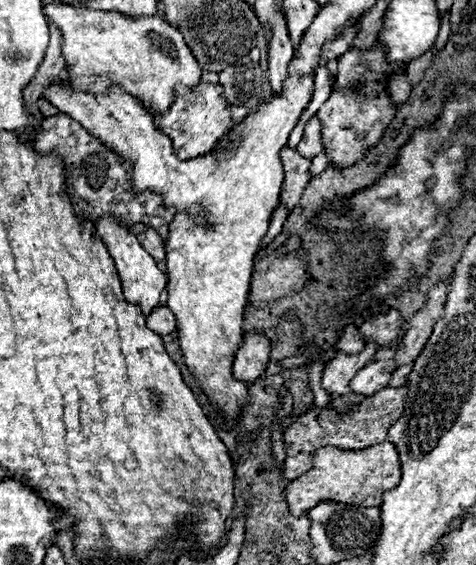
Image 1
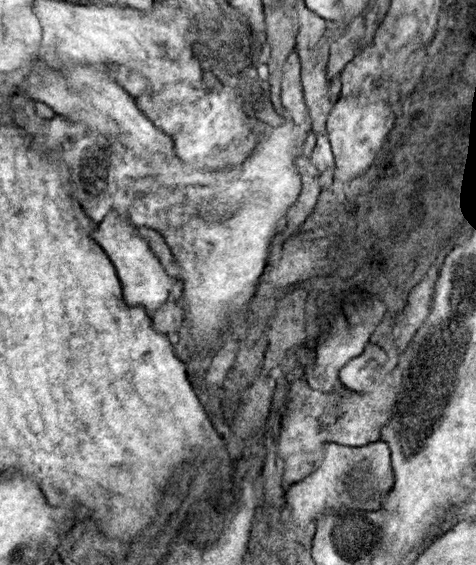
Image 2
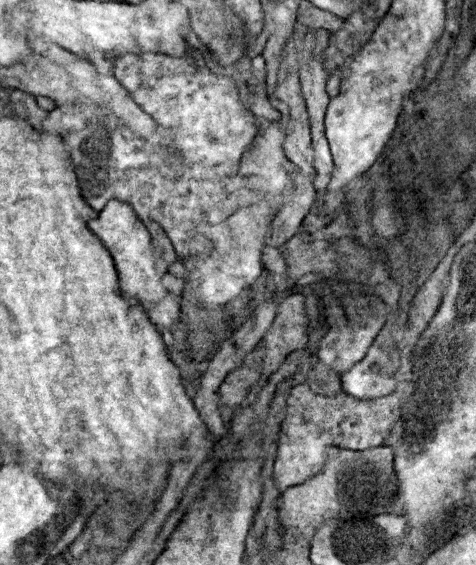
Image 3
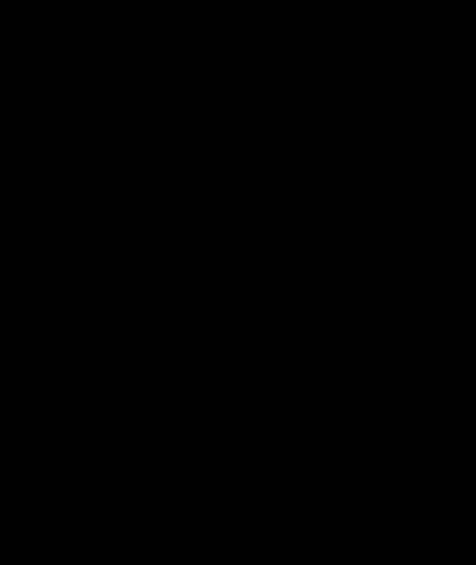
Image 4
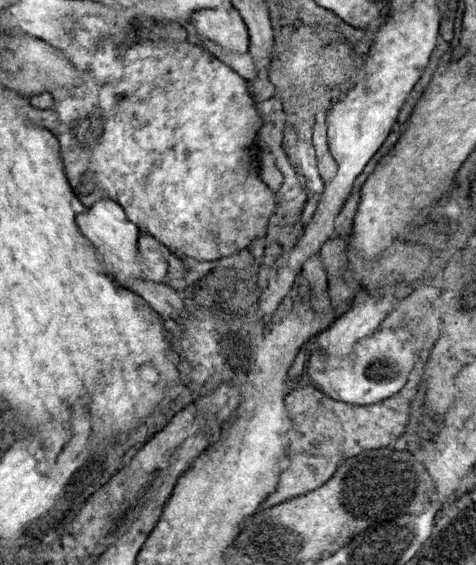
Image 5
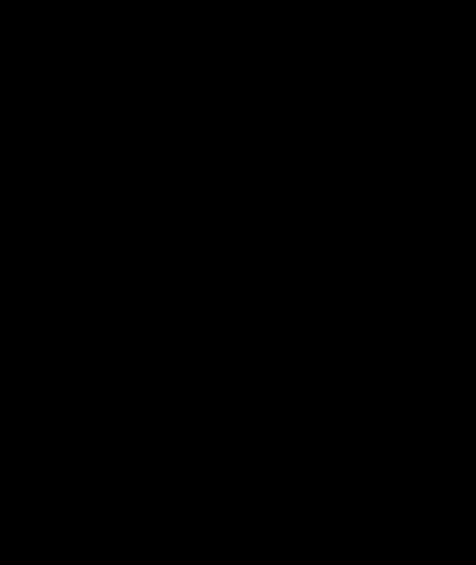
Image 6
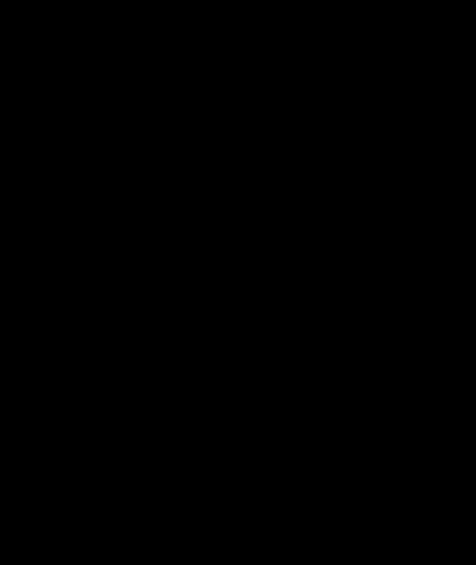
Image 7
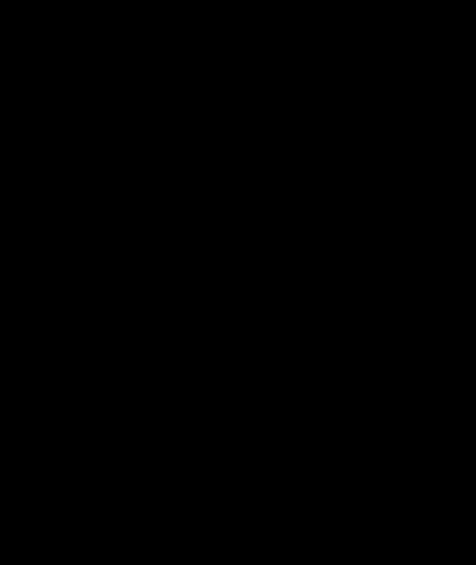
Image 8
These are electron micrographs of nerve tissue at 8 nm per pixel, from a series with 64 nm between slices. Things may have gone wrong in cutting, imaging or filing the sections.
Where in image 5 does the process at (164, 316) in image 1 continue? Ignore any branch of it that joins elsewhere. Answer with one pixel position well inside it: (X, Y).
(165, 301)

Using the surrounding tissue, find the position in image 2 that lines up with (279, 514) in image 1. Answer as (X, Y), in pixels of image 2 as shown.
(285, 516)

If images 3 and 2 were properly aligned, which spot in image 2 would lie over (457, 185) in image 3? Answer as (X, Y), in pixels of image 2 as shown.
(447, 189)

